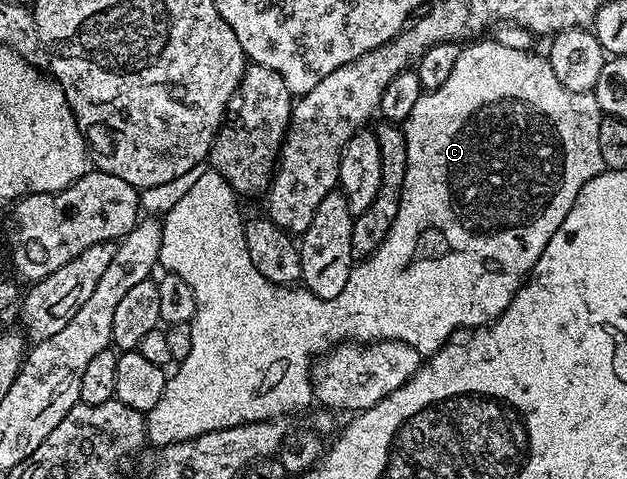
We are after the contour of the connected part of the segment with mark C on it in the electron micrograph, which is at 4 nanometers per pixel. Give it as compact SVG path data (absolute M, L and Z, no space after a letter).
M493 39L475 40L462 49L460 59L456 59L456 67L452 75L448 75L448 80L440 83L440 87L423 92L416 107L412 107L412 115L408 115L404 122L408 143L408 171L404 175L400 211L396 211L396 219L384 243L380 243L380 247L371 257L365 258L361 264L351 269L348 283L344 283L344 291L340 291L336 299L320 301L315 293L288 285L273 285L271 281L264 279L264 275L256 271L252 259L248 259L244 217L238 214L239 194L234 192L224 175L212 168L203 168L193 178L195 181L175 199L174 206L167 211L166 217L161 218L162 242L158 265L165 272L180 275L180 279L184 279L184 283L192 287L196 295L196 315L192 322L192 351L188 351L188 359L184 359L175 368L178 369L175 373L171 372L167 376L160 403L156 403L156 407L152 407L144 415L146 436L151 442L155 441L155 446L190 441L208 431L220 431L228 427L247 425L253 421L282 419L287 416L285 413L294 413L297 409L304 408L306 404L311 403L314 396L311 381L312 359L325 354L341 342L373 343L396 340L410 344L420 354L432 355L459 331L469 331L497 321L508 307L508 303L512 303L523 281L533 273L534 265L540 259L544 247L548 247L548 239L556 235L556 227L560 227L560 223L564 223L564 215L572 211L572 203L576 203L576 195L584 187L584 183L588 183L588 179L592 179L604 169L600 159L600 123L604 116L600 103L596 103L593 92L568 91L568 87L564 87L564 83L556 79L556 71L552 71L550 60L543 54L541 57L534 52L512 50L511 47L504 47Z

